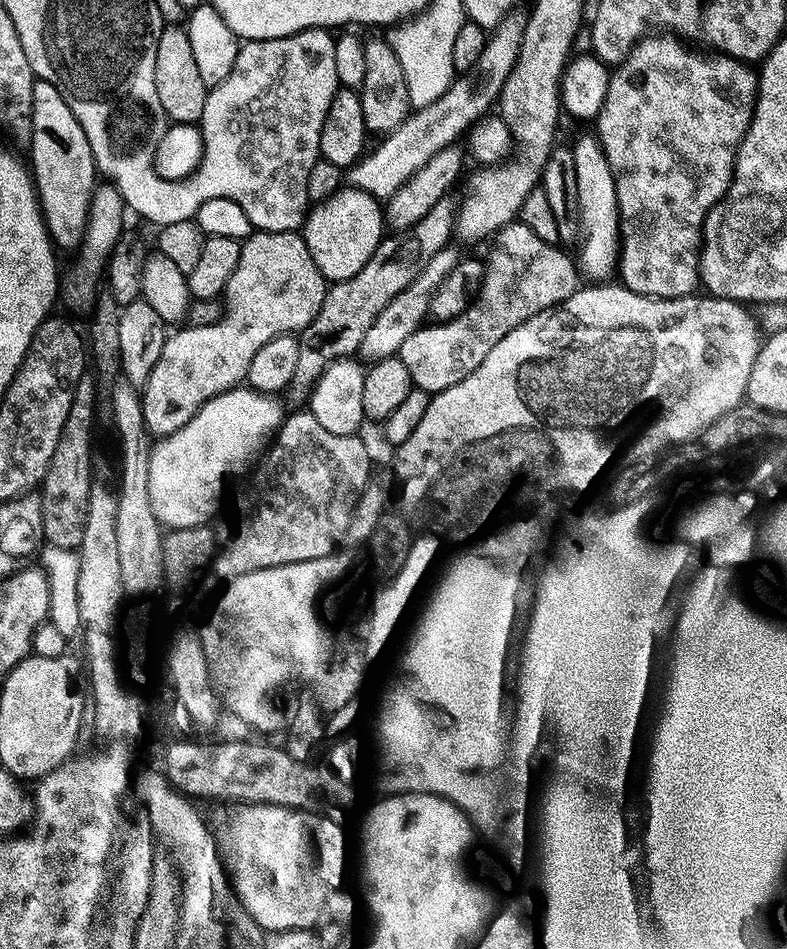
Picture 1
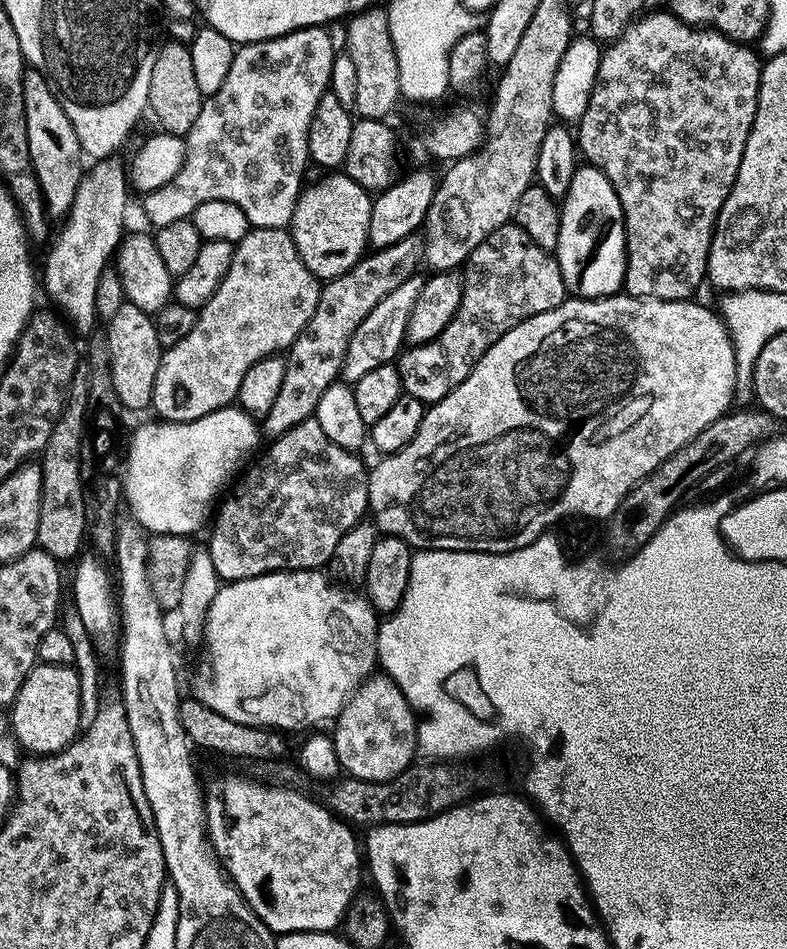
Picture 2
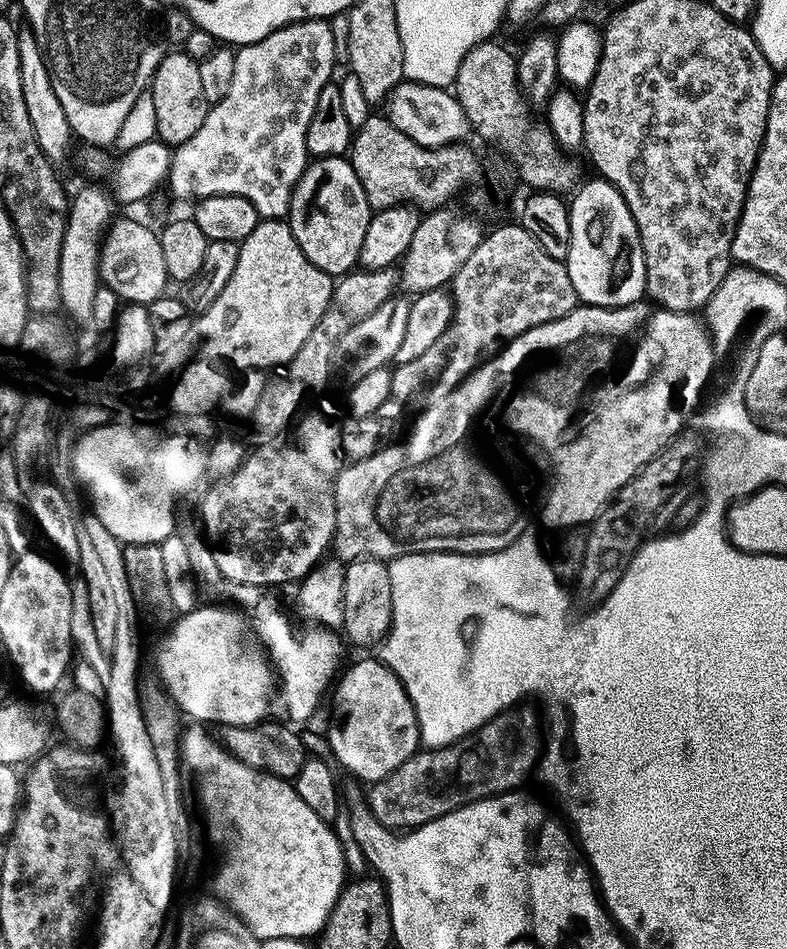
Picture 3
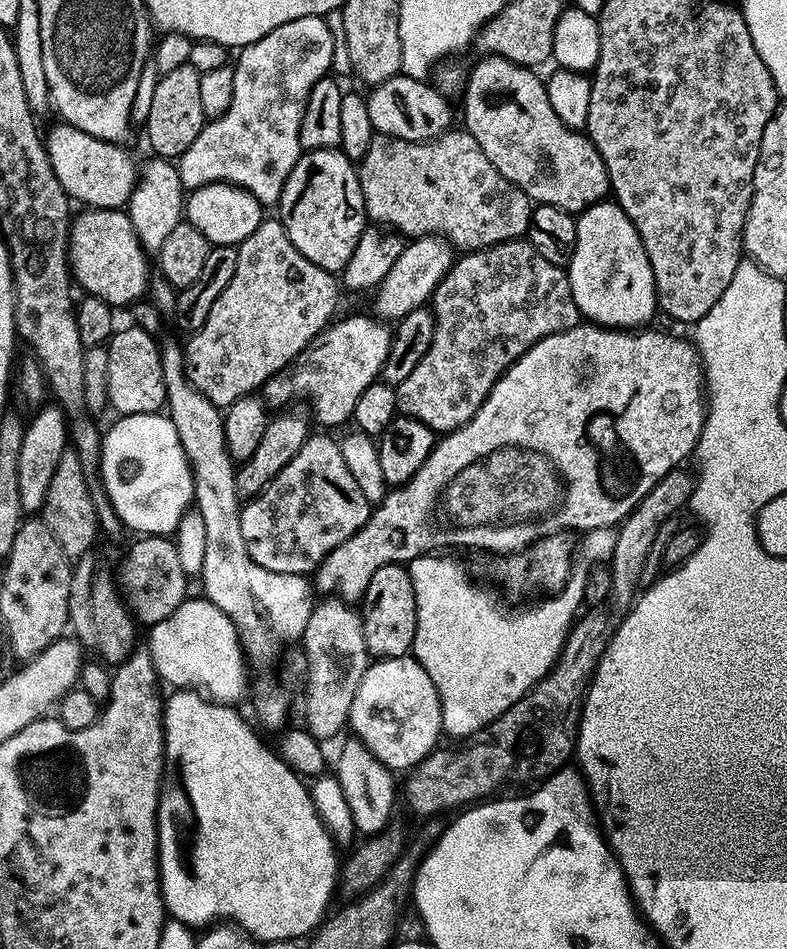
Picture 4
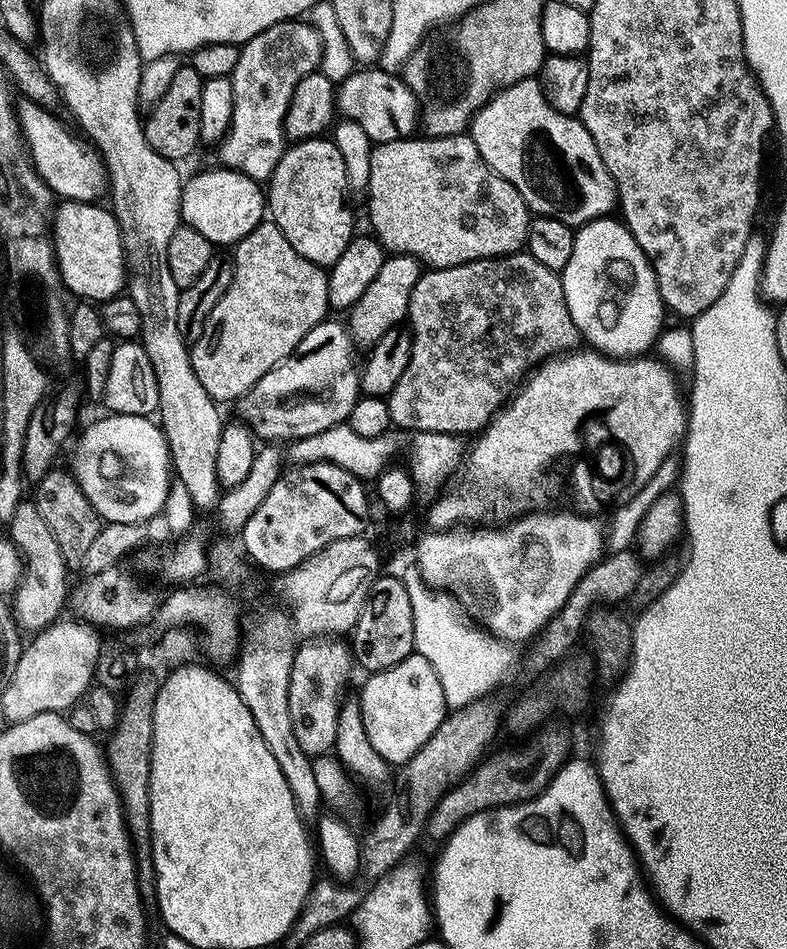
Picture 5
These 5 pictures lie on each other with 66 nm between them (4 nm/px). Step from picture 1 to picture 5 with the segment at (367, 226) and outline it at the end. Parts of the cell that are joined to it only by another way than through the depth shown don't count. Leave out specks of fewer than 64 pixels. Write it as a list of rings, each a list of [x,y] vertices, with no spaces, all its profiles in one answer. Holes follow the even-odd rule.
[[[313,138],[311,140],[297,139],[293,146],[285,147],[284,157],[271,180],[266,184],[266,208],[270,213],[271,223],[277,224],[286,234],[290,246],[302,254],[310,262],[319,264],[327,270],[332,267],[338,258],[346,250],[346,246],[352,240],[354,229],[352,229],[352,208],[348,205],[350,189],[348,186],[348,175],[346,174],[346,162],[342,162],[342,154],[338,154],[336,141],[331,138]]]

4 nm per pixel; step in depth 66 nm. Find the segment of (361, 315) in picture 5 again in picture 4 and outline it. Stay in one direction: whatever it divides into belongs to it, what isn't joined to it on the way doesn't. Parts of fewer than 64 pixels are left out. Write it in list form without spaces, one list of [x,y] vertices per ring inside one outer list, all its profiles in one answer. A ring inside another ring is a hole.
[[[417,236],[405,243],[398,262],[390,266],[390,274],[374,290],[376,296],[375,315],[384,322],[395,322],[410,310],[425,307],[440,279],[450,271],[454,263],[454,249],[442,236]],[[453,255],[453,256],[452,256]]]

